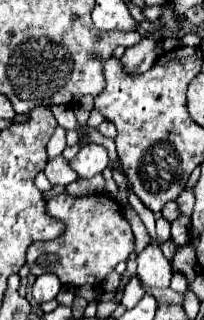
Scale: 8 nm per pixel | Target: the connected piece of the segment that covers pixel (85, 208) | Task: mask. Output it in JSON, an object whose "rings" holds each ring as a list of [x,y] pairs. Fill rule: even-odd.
{"rings":[[[58,194],[46,202],[46,212],[64,224],[64,234],[50,242],[36,242],[28,248],[26,264],[34,276],[54,272],[68,288],[78,288],[84,284],[96,288],[108,272],[112,272],[118,262],[128,260],[134,250],[134,234],[122,214],[122,206],[106,194],[84,198]]]}

